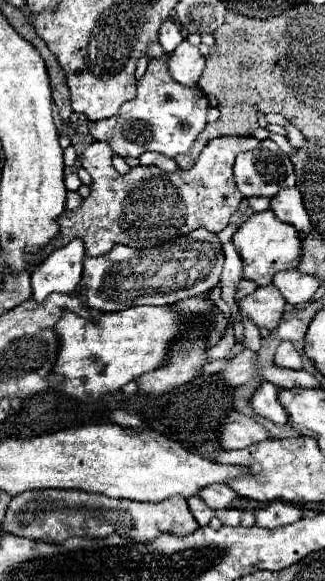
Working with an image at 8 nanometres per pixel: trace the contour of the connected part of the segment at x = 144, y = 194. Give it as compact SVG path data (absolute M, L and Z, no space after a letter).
M219 137L207 143L189 171L177 169L173 173L165 173L155 165L137 165L131 167L129 173L121 175L111 165L111 147L103 141L91 143L81 155L81 165L93 177L91 195L83 199L77 211L65 211L59 217L61 235L53 239L39 257L45 259L51 251L73 239L83 239L85 253L97 257L117 243L143 249L183 237L199 227L219 233L227 227L231 213L243 199L233 181L233 161L239 153L251 151L257 145L259 141L255 137Z

